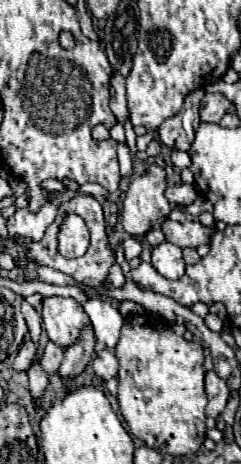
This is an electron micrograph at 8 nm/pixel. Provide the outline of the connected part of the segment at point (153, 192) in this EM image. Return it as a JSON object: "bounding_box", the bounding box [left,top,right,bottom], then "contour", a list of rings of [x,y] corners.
{"bounding_box":[121,166,171,238],"contour":[[[151,166],[147,174],[135,178],[125,192],[121,222],[123,230],[129,236],[143,238],[163,214],[171,212],[169,202],[165,200],[165,170],[159,166]]]}

